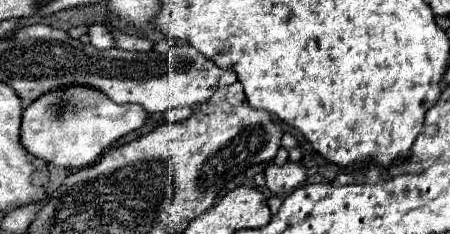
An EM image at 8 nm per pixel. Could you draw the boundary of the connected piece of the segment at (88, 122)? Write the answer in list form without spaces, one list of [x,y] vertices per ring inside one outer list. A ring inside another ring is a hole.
[[[64,87],[36,99],[22,117],[22,143],[28,153],[58,167],[88,167],[106,147],[142,127],[148,113],[140,105],[118,105],[92,87]]]

